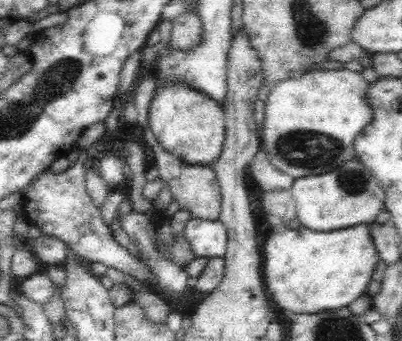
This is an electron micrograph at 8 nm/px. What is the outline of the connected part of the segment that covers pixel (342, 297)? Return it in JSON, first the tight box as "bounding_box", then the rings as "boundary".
{"bounding_box":[263,223,381,315],"boundary":[[[372,223],[357,224],[352,228],[330,232],[310,232],[308,228],[298,230],[274,228],[274,232],[264,241],[263,257],[266,257],[265,261],[263,259],[264,285],[267,285],[275,301],[288,315],[315,313],[326,309],[333,311],[347,307],[357,297],[367,294],[370,280],[381,262],[372,239]]]}

